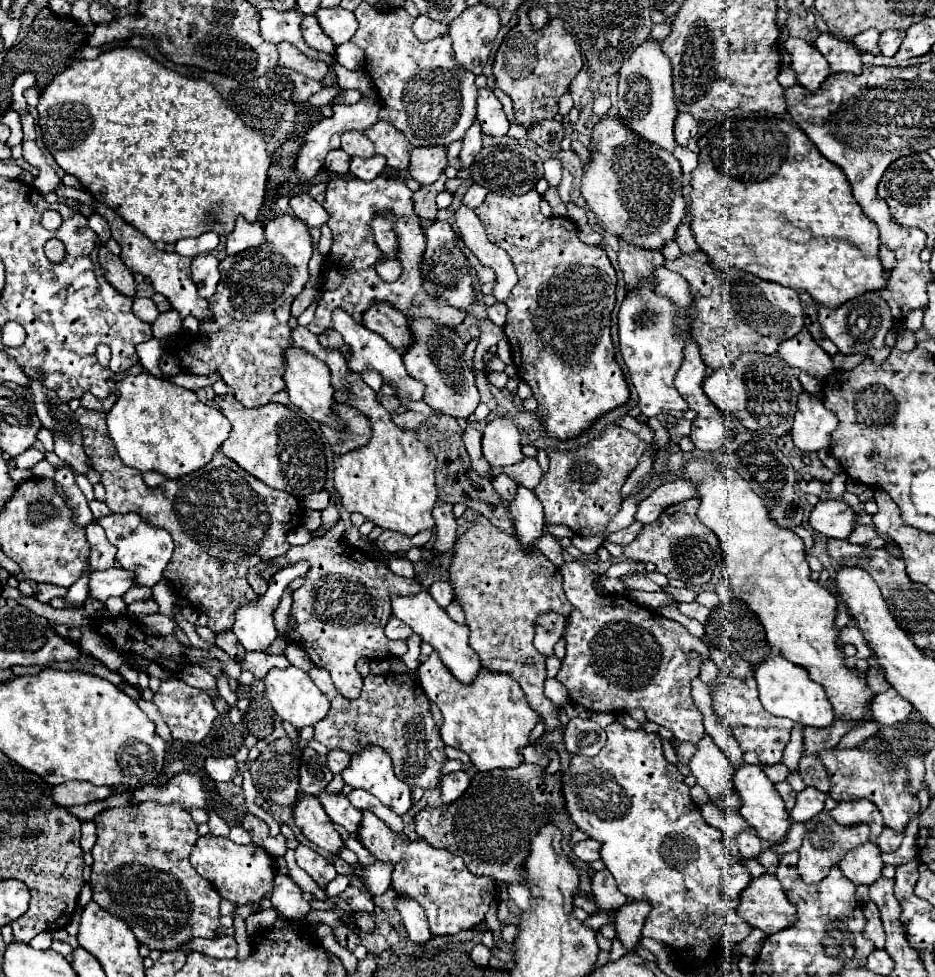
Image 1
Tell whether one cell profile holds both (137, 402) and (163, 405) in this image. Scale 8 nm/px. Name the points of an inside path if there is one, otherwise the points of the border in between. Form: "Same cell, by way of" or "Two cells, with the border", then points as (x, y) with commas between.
Same cell, by way of (151, 402)

